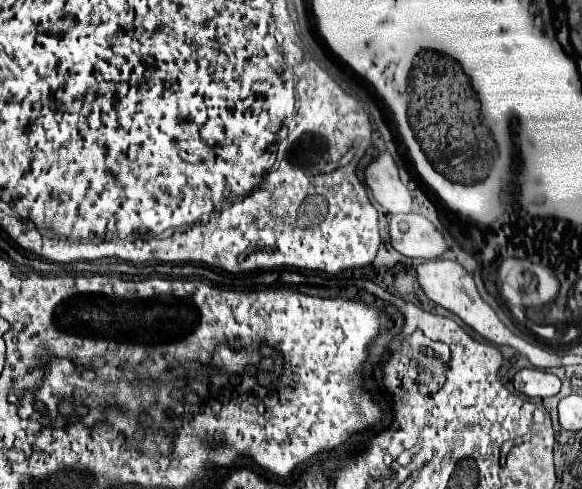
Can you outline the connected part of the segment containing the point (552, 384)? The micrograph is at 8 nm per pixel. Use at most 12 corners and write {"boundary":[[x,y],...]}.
{"boundary":[[520,369],[512,383],[526,397],[552,397],[560,379]]}

